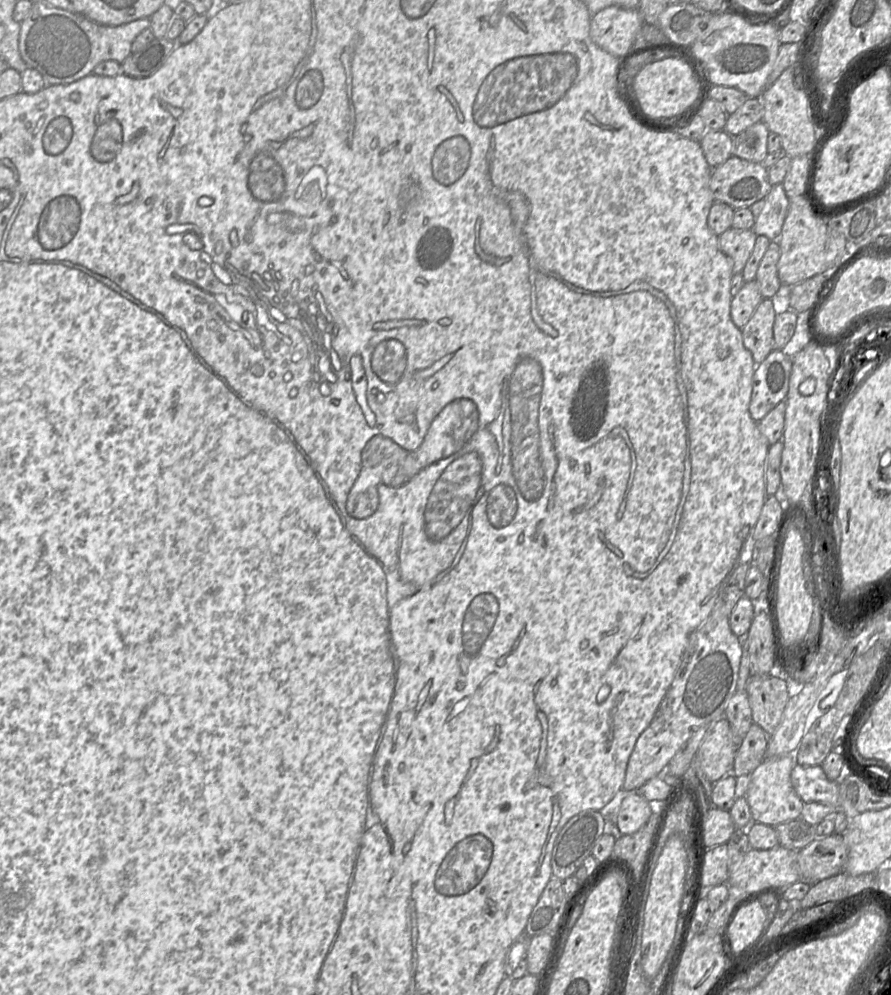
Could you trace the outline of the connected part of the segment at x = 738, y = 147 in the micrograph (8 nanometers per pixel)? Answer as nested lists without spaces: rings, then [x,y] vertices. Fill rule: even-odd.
[[[760,121],[732,136],[732,155],[750,162],[762,163],[768,154],[769,133],[767,126]]]

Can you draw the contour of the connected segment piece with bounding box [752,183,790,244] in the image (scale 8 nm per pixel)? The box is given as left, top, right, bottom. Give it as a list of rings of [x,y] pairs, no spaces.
[[[782,183],[773,185],[764,198],[764,207],[755,218],[752,231],[779,244],[782,226],[788,211],[788,199]]]

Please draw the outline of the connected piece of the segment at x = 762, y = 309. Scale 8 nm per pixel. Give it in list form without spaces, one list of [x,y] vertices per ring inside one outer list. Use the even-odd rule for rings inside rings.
[[[763,299],[748,323],[741,329],[743,344],[755,364],[760,364],[775,349],[773,325],[776,317],[771,299]]]

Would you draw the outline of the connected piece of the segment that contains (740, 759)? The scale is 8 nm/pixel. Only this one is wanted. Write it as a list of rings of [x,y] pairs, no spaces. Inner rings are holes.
[[[752,723],[734,757],[735,776],[751,775],[766,758],[769,738],[764,730]]]

